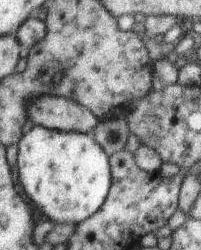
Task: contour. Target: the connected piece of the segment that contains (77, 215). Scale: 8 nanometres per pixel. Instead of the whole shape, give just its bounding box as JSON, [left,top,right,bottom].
[16,124,113,225]

